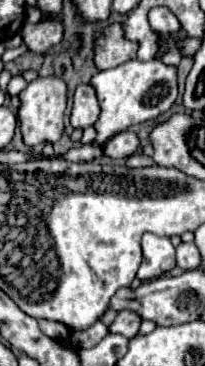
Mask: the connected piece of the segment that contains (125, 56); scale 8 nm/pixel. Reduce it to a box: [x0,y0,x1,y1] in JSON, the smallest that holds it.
[95,24,137,70]

